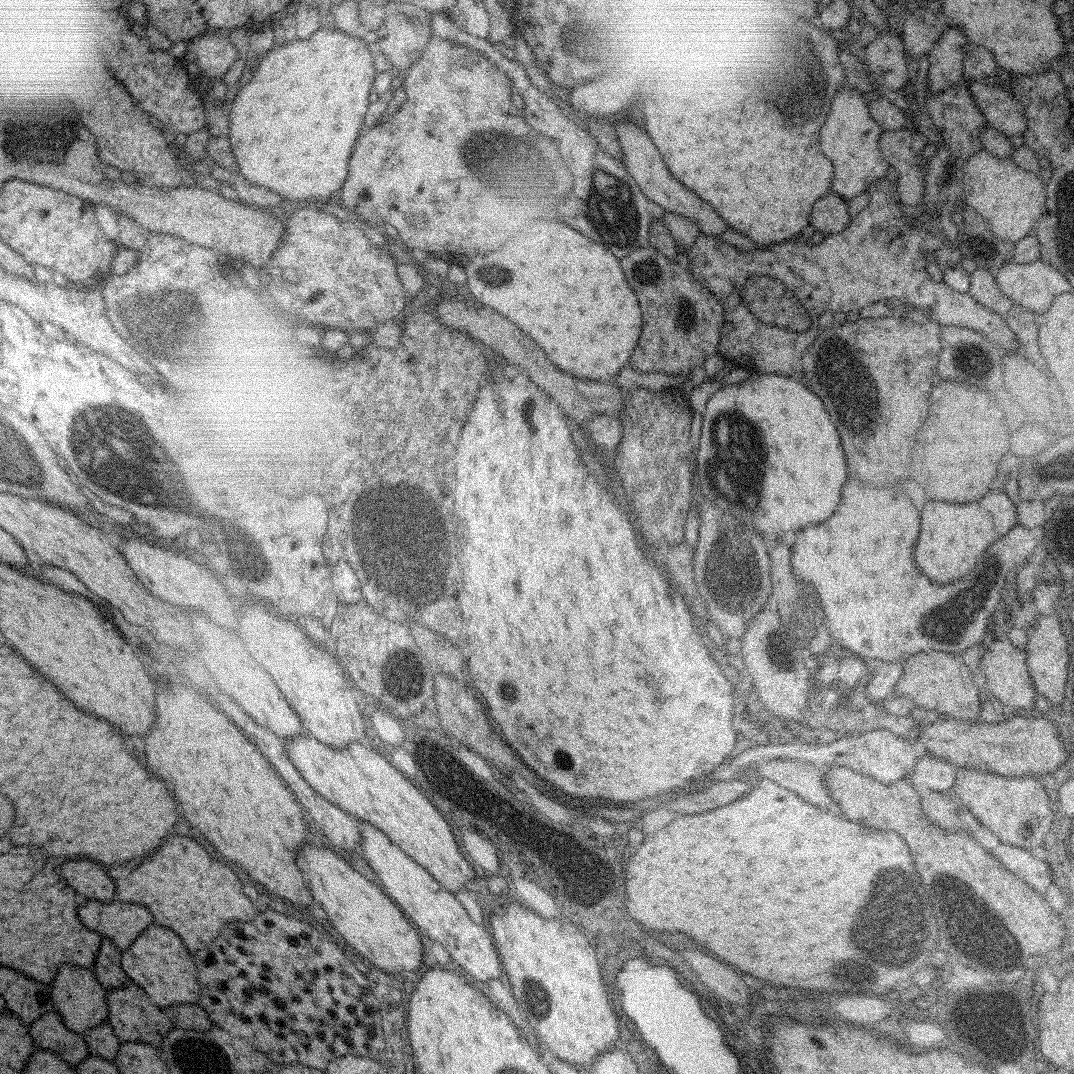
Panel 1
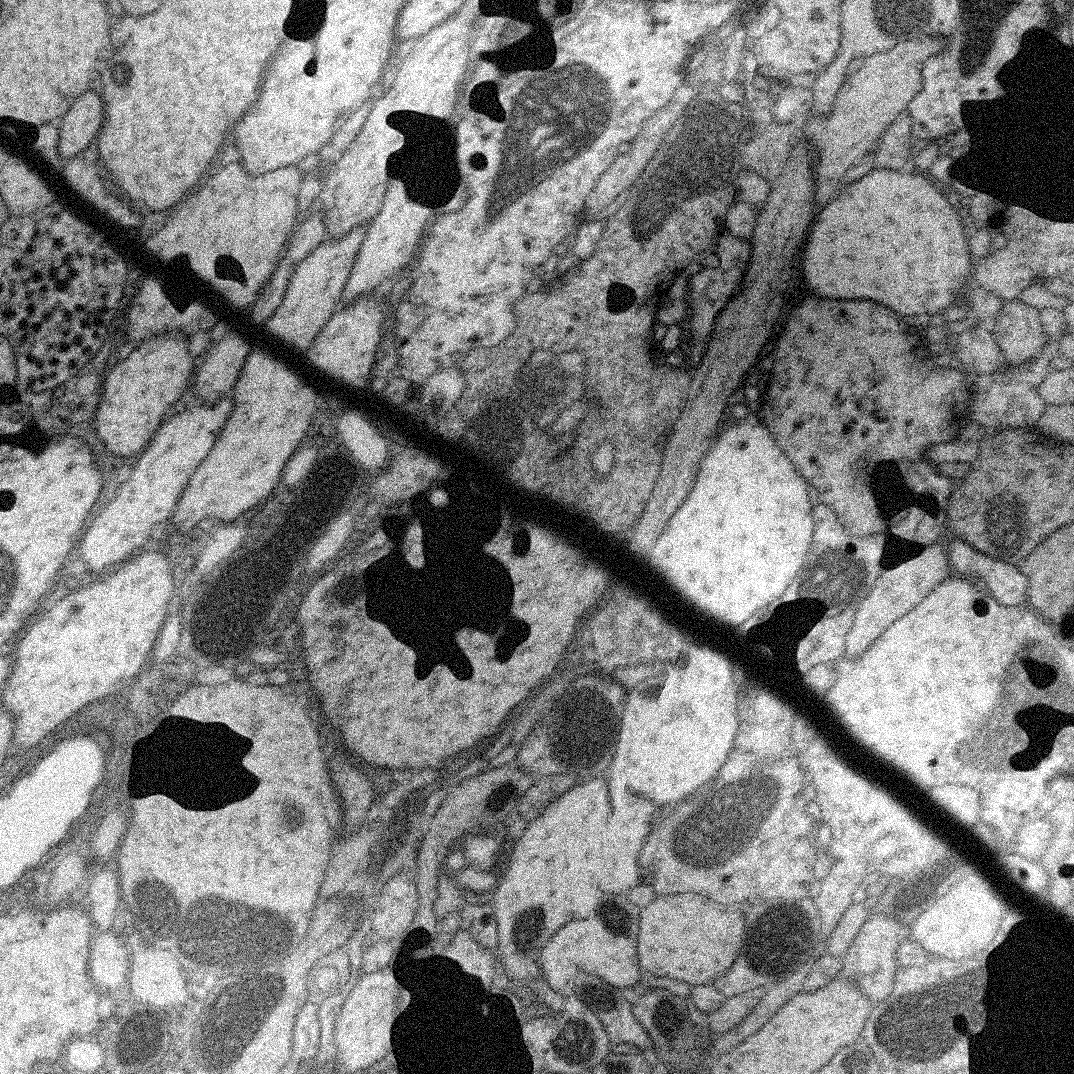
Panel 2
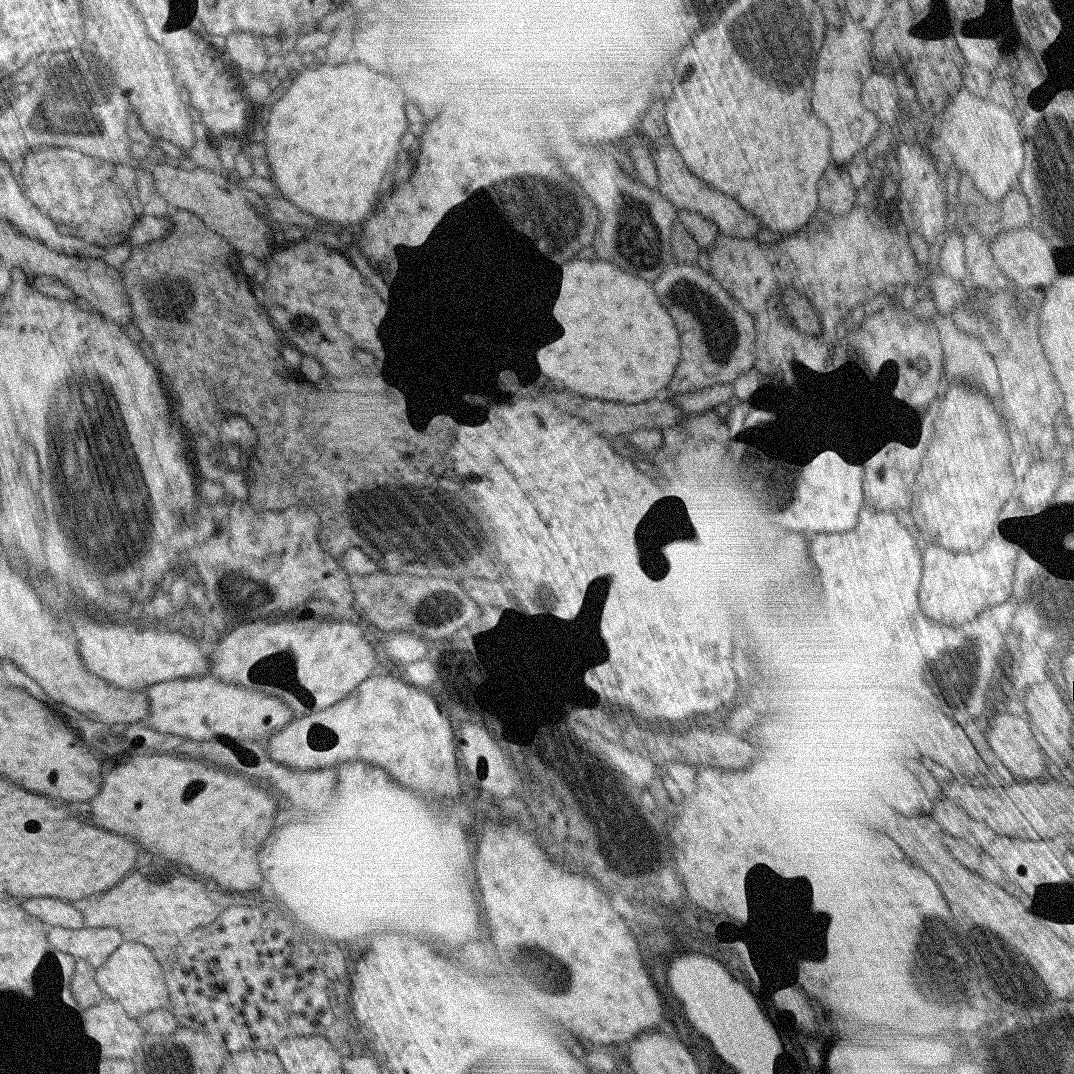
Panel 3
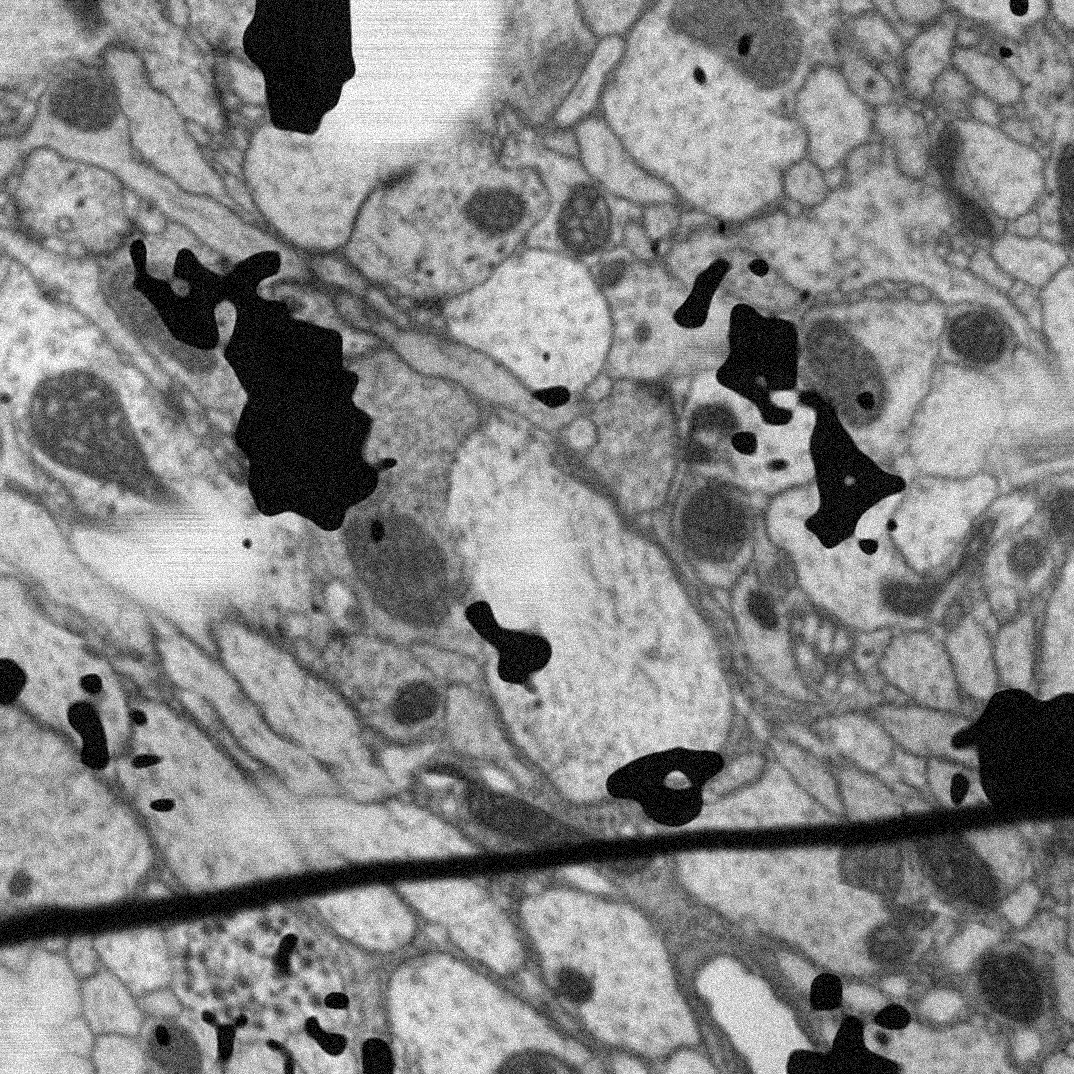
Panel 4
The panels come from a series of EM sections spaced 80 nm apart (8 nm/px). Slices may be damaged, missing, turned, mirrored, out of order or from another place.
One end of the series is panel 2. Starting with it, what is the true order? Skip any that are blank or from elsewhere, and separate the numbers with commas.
2, 4, 1, 3

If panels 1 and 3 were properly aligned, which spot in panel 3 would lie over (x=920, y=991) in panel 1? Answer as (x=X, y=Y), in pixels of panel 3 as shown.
(x=958, y=1036)

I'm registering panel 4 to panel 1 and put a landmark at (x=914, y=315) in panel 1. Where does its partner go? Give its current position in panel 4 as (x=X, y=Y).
(x=917, y=294)

